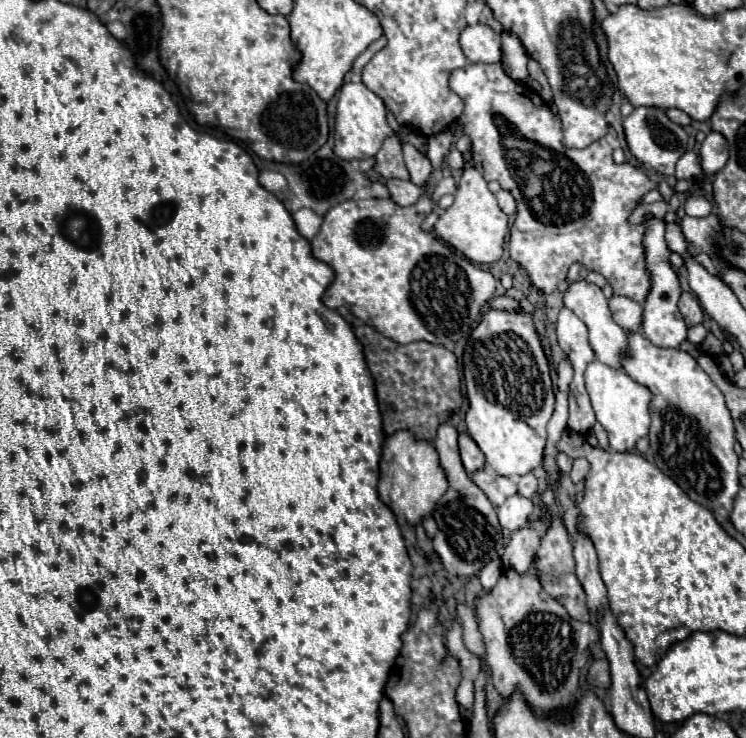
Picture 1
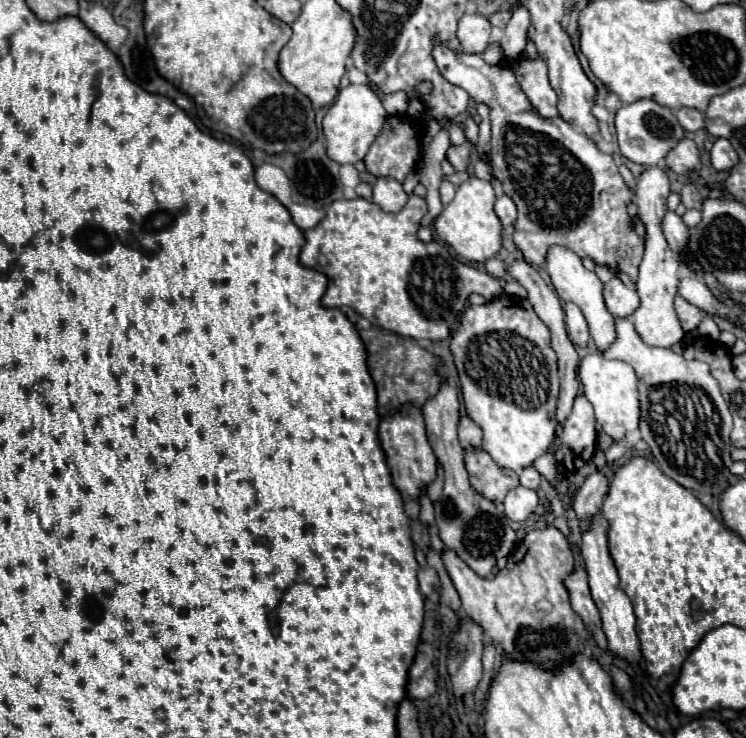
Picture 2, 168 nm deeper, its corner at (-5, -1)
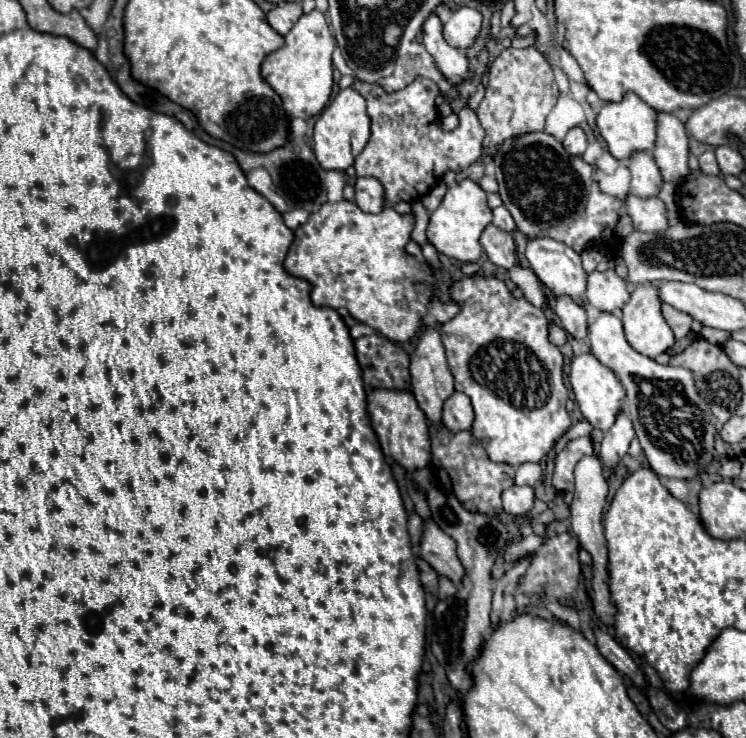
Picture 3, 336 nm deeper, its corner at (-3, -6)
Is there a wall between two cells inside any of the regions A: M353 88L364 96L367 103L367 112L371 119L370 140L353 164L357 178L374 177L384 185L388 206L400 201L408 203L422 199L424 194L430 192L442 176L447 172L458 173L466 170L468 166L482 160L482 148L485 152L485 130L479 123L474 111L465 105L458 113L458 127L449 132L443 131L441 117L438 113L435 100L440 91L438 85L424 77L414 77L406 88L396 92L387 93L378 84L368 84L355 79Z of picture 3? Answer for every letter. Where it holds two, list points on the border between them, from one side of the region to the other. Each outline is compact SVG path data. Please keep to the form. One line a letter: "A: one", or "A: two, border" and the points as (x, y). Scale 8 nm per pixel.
A: one

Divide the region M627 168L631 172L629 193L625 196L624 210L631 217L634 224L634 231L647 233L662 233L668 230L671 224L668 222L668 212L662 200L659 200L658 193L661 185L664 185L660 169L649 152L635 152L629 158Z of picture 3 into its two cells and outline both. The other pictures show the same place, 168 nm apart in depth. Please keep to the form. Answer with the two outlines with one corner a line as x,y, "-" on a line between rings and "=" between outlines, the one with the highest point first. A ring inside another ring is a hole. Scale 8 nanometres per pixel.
635,152
635,155
629,158
627,168
631,172
629,193
643,200
658,197
665,181
652,153
=
628,193
625,196
624,210
631,217
634,231
662,233
668,230
668,212
659,197
643,200

